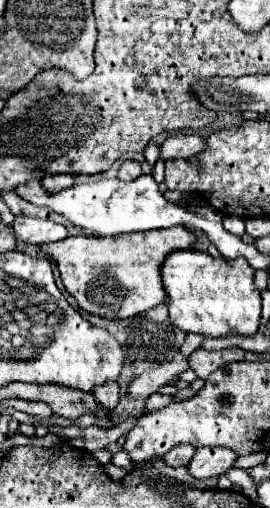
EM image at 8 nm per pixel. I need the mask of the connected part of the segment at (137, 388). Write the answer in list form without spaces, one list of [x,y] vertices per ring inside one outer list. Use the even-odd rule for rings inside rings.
[[[178,353],[172,363],[162,363],[162,365],[158,365],[158,367],[154,367],[154,369],[142,373],[140,377],[136,377],[136,379],[128,385],[126,395],[128,395],[128,399],[134,399],[134,401],[136,401],[136,399],[146,401],[152,393],[158,391],[158,387],[168,385],[174,375],[180,375],[180,373],[184,373],[186,369],[188,369],[188,361],[186,361],[186,357],[184,357],[182,353]]]

